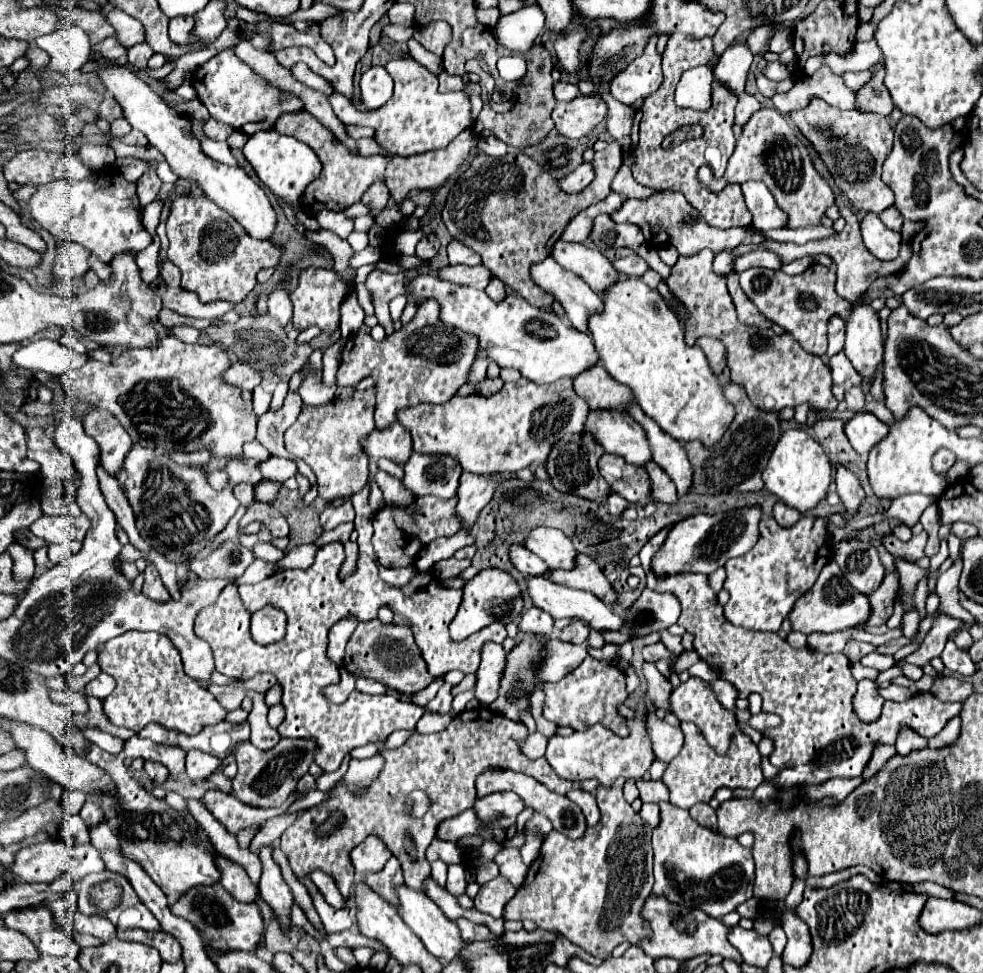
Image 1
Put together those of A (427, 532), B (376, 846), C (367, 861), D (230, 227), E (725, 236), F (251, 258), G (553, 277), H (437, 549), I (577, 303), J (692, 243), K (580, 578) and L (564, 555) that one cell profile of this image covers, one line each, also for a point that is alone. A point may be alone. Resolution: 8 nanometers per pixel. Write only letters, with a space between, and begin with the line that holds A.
A
B C
D F
E J
G I
H
K
L

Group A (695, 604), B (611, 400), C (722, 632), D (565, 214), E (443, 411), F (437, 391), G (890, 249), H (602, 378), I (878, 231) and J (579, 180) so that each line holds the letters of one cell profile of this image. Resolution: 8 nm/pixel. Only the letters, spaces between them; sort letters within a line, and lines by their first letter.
A C
B H
D
E
F
G I
J

